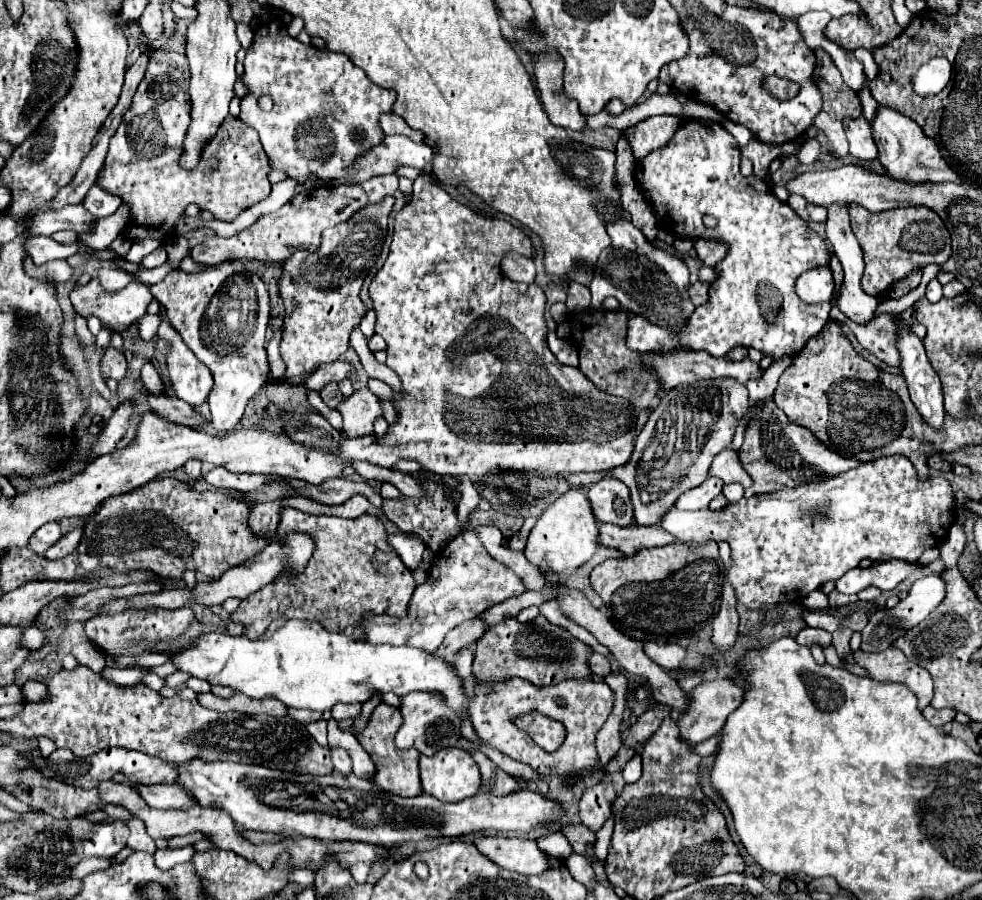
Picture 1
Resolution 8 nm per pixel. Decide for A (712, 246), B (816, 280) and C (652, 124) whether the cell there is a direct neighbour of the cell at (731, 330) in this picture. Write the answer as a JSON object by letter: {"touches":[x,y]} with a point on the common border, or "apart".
{"A":{"touches":[722,241]},"B":{"touches":[808,270]},"C":{"touches":[659,148]}}

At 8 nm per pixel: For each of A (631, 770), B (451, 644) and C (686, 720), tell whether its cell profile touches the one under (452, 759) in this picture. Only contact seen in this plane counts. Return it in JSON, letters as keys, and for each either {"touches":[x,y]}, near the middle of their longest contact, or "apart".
{"A":"apart","B":"apart","C":"apart"}

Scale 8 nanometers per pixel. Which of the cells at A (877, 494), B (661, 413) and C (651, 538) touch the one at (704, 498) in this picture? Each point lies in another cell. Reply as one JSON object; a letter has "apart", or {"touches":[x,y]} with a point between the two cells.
{"A":{"touches":[691,509]},"B":{"touches":[688,490]},"C":"apart"}

